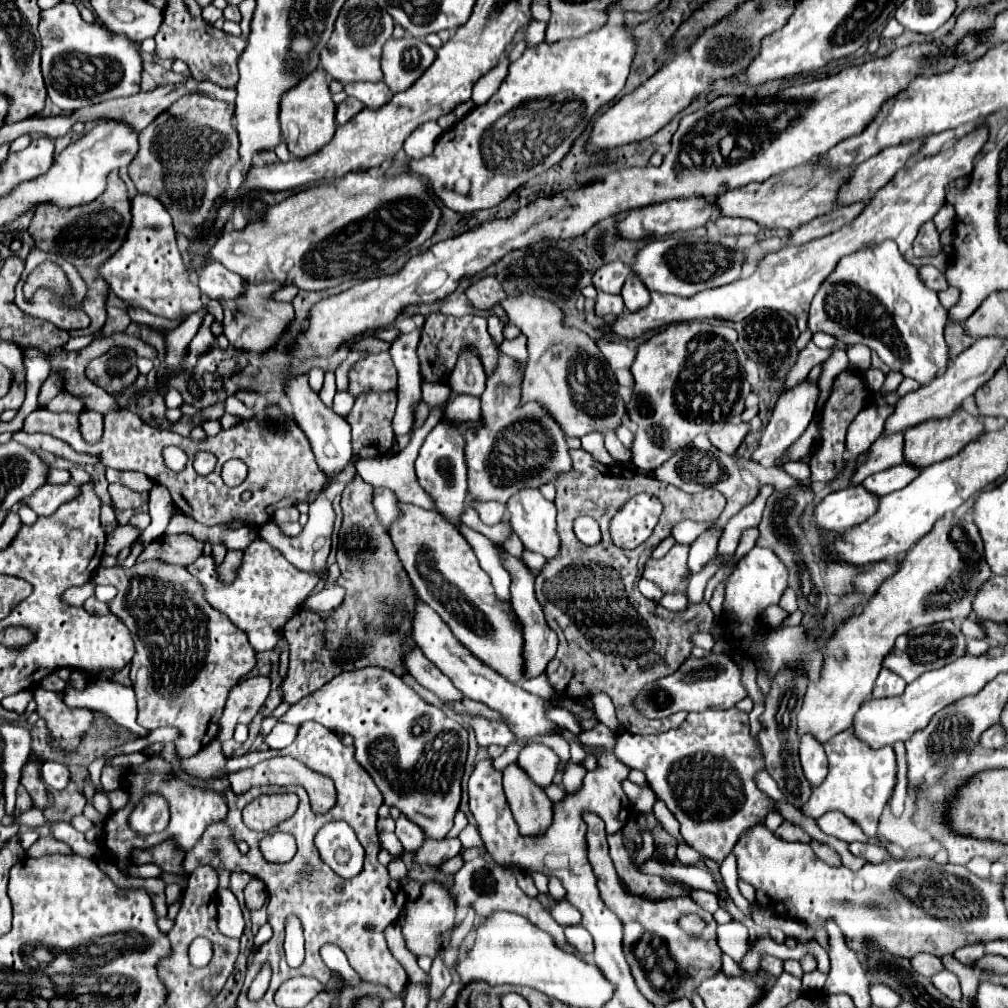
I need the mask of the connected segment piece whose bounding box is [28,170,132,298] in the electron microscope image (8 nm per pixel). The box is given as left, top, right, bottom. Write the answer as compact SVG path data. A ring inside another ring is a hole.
M112 170L112 174L108 174L108 186L100 198L74 208L60 208L52 206L52 202L44 202L44 206L36 208L28 232L34 238L36 248L44 252L56 252L78 268L82 278L88 282L88 296L108 298L108 284L100 278L100 266L124 244L124 236L132 224L130 208L126 184L118 176L118 170Z

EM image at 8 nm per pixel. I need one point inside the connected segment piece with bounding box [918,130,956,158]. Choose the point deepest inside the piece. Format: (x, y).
(931, 145)

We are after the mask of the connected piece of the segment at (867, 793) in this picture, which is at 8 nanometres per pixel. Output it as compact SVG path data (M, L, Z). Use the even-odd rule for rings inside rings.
M850 728L830 738L824 748L828 752L828 776L820 786L812 788L812 794L808 802L800 806L800 812L816 820L830 810L838 810L854 824L858 824L866 836L872 838L876 834L878 816L882 814L882 808L896 784L894 750L890 746L872 750L862 744Z

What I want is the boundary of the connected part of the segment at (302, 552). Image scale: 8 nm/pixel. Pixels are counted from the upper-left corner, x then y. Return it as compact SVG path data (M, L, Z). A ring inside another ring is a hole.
M324 484L324 490L316 496L316 500L310 504L310 510L308 510L308 524L304 526L304 530L298 534L298 536L286 536L282 534L282 530L274 524L274 522L266 522L264 528L258 532L264 540L268 540L272 546L276 546L288 562L292 562L296 568L300 570L308 570L308 572L314 572L318 578L322 580L328 580L328 572L326 572L326 560L328 560L328 554L330 554L330 544L332 544L332 530L334 530L334 508L332 508L332 502L326 498L326 490L328 490L330 484Z

